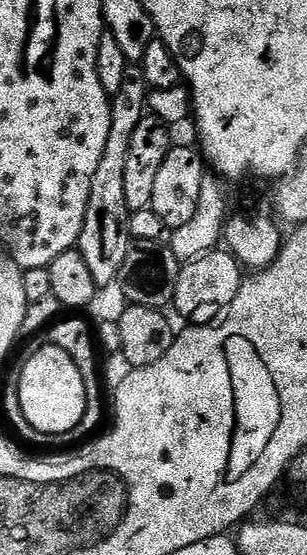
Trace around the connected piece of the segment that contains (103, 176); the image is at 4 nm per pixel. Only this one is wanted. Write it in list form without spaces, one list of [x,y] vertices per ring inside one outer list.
[[[131,66],[125,74],[125,82],[121,82],[121,90],[110,97],[109,138],[105,141],[105,154],[101,154],[101,162],[97,162],[97,174],[93,174],[89,206],[85,210],[85,226],[81,226],[77,245],[81,258],[85,258],[85,266],[89,266],[89,274],[93,274],[96,289],[110,288],[118,281],[121,266],[125,266],[125,258],[133,247],[132,212],[129,210],[129,202],[125,202],[125,162],[129,155],[129,141],[137,130],[137,122],[148,115],[148,95],[149,89],[142,67]]]

